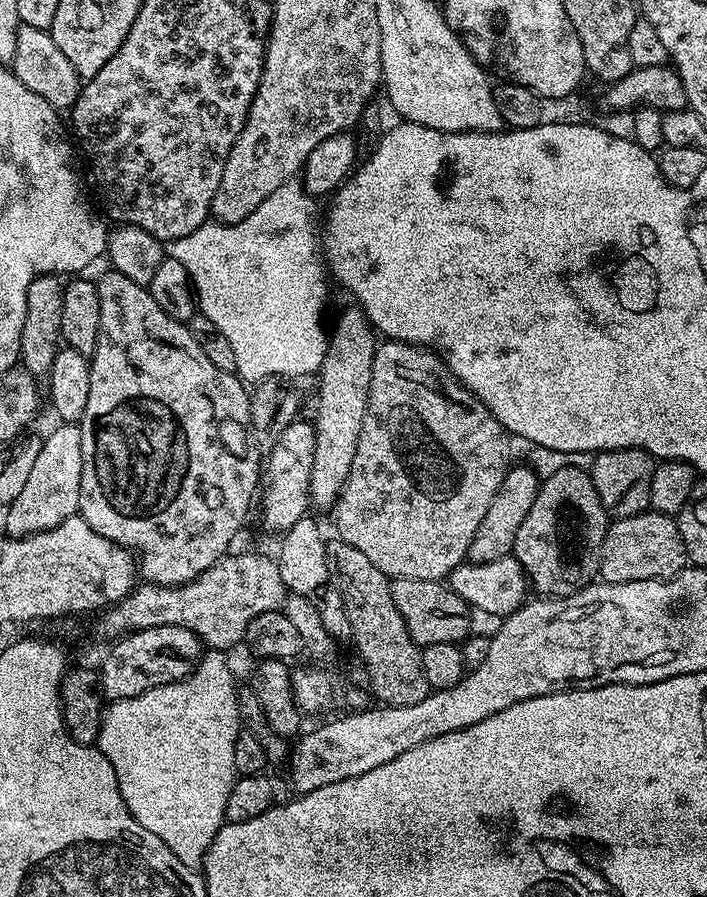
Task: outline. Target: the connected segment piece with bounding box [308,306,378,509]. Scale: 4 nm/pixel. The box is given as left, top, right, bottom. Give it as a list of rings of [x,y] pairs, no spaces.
[[[351,306],[336,320],[336,329],[331,329],[328,338],[328,349],[318,373],[320,379],[320,405],[316,408],[314,423],[316,441],[314,442],[314,470],[310,470],[310,486],[308,498],[313,509],[331,509],[340,498],[346,478],[350,474],[350,466],[354,462],[354,454],[358,450],[358,438],[362,434],[362,422],[366,418],[368,391],[370,390],[370,370],[374,370],[374,354],[378,343],[377,333],[366,314],[359,306]]]

